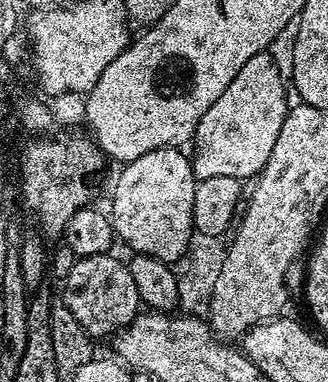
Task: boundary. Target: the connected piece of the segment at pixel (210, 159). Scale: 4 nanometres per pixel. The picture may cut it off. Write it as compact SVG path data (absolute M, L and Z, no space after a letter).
M265 52L250 56L238 76L230 80L230 88L226 88L226 92L210 104L206 116L202 116L193 150L190 150L193 178L210 180L210 176L226 176L240 169L256 176L263 170L266 160L270 160L278 132L282 132L282 120L290 109L290 102L284 99L285 75L284 78L280 75L280 66L270 55Z

